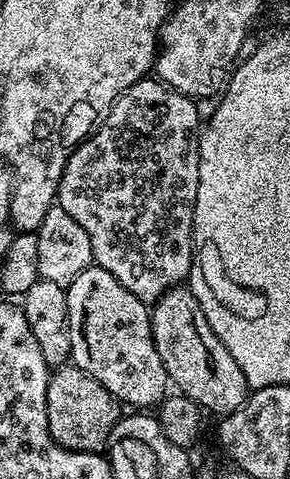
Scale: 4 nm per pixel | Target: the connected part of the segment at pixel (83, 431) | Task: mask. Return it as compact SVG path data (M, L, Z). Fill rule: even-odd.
M71 363L59 366L48 378L46 419L50 435L64 449L79 453L100 453L109 444L116 422L122 416L121 402L98 379L86 375Z

